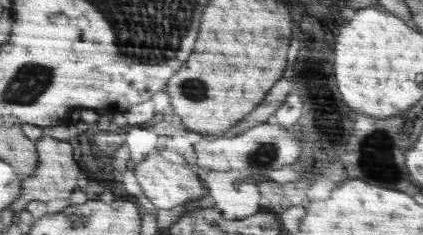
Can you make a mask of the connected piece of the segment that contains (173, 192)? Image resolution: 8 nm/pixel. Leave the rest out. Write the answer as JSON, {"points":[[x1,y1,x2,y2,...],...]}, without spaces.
{"points":[[153,153,143,161,135,162,135,175,147,197,158,209,173,209,180,205,193,207,197,200,205,197,206,187,196,170,186,164,172,163,159,153]]}

